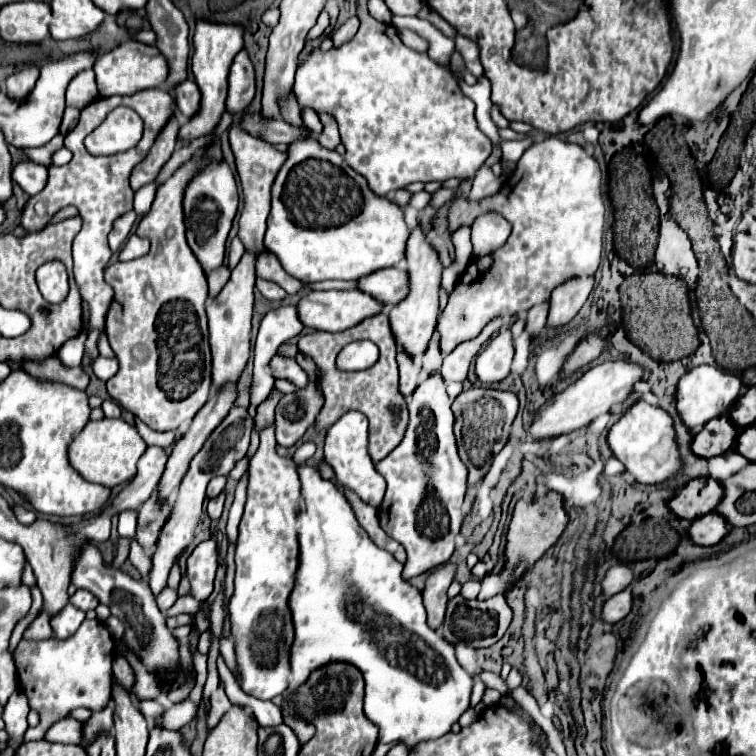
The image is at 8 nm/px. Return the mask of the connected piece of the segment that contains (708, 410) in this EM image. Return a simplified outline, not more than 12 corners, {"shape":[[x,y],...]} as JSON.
{"shape":[[714,365],[678,381],[676,411],[688,429],[728,413],[742,381]]}

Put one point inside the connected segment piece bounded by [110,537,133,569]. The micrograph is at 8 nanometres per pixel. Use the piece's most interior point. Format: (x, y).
(123, 549)

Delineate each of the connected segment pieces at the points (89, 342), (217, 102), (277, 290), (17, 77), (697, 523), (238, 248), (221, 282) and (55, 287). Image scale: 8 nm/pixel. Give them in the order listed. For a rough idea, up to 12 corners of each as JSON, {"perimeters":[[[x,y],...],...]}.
{"perimeters":[[[102,329],[88,333],[84,353],[94,363]],[[196,21],[192,71],[200,111],[180,127],[190,141],[226,109],[228,71],[244,47],[234,23]],[[256,279],[258,289],[266,299],[286,297],[280,285]],[[24,67],[6,79],[6,93],[24,99],[34,89],[40,69]],[[718,513],[698,517],[688,527],[696,545],[716,545],[726,535]],[[234,237],[226,257],[228,267],[242,259],[244,245]],[[226,265],[207,275],[209,299],[218,295],[229,280]],[[58,261],[40,266],[36,282],[48,303],[68,295],[68,273]]]}

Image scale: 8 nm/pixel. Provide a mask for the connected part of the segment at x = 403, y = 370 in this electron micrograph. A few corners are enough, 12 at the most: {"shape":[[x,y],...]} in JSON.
{"shape":[[398,353],[400,395],[408,399],[418,387],[420,363]]}

